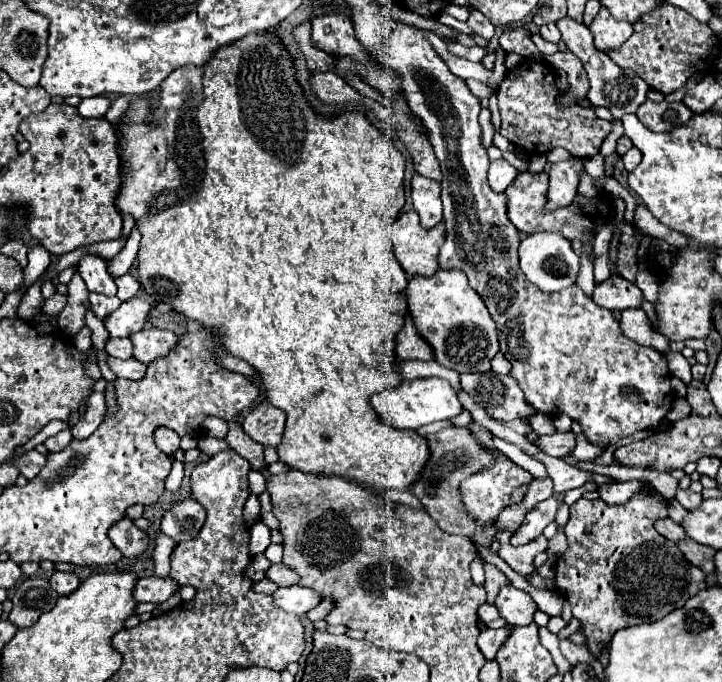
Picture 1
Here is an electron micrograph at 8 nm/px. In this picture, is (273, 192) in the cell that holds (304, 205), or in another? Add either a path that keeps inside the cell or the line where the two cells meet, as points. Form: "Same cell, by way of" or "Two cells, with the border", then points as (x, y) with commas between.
Same cell, by way of (304, 197)

